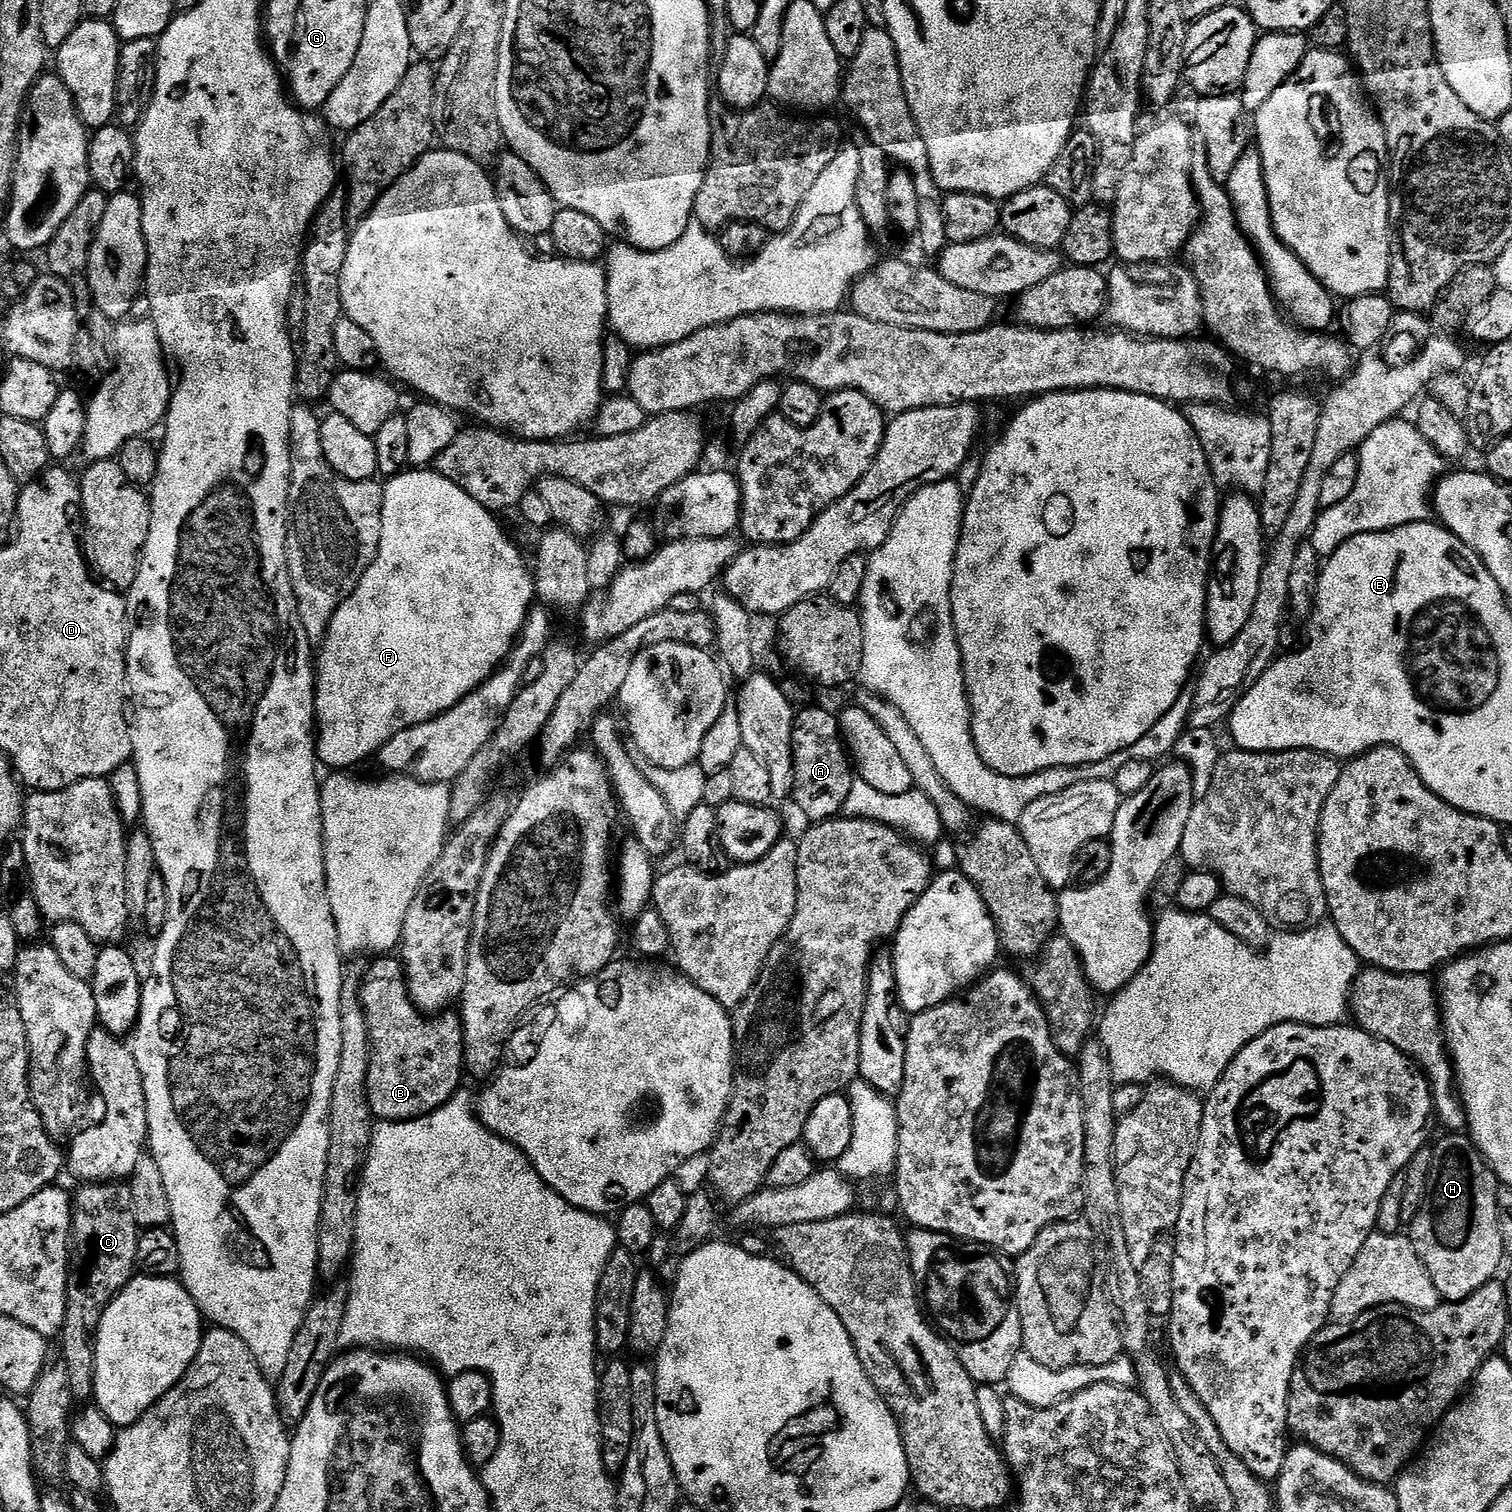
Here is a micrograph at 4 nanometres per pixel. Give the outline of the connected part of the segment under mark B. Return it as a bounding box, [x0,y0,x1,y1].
[360,958,466,1122]

